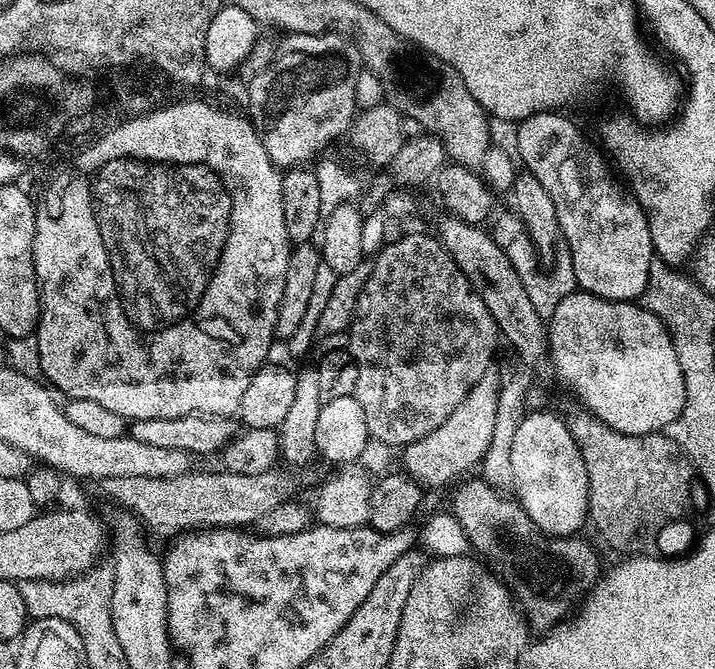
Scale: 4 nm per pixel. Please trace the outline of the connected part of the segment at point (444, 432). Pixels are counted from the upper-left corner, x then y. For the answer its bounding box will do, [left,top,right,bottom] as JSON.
[403,367,502,489]

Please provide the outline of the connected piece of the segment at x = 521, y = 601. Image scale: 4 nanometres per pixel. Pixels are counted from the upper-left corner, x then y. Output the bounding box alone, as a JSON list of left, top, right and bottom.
[450,478,600,628]

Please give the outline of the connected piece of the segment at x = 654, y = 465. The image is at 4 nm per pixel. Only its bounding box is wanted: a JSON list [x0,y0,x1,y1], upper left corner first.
[566,406,694,554]

